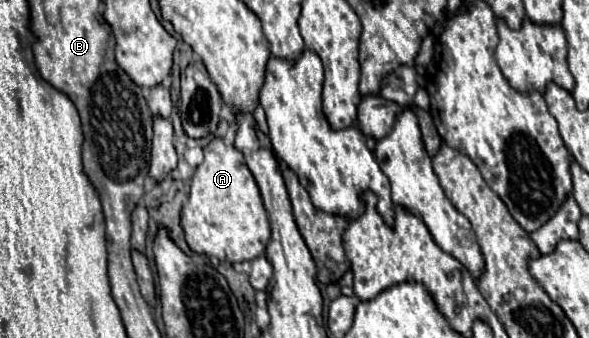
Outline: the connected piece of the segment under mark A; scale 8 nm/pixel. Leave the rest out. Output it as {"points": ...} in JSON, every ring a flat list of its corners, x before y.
{"points":[[212,139,204,147,204,163,200,163,192,175,190,197,188,197,188,203,182,207,180,225,184,229,188,247,200,255,218,257,220,261,236,263,236,261,252,261,264,253,266,243,270,239,268,215,262,205,258,185,256,185,250,169,246,167,242,153,234,145,226,145,222,139]]}

